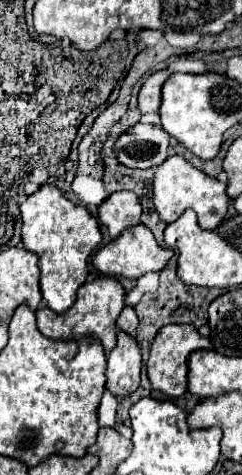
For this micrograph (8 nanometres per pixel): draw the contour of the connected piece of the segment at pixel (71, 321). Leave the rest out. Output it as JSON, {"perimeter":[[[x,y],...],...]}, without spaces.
{"perimeter":[[[97,277],[97,279],[79,287],[77,301],[65,313],[59,315],[51,309],[39,309],[37,311],[37,327],[45,337],[55,339],[55,341],[57,339],[59,341],[77,341],[81,337],[95,337],[101,341],[105,353],[109,353],[111,347],[115,345],[115,337],[117,337],[115,317],[123,309],[123,299],[125,299],[125,289],[121,287],[121,283],[117,279]]]}

